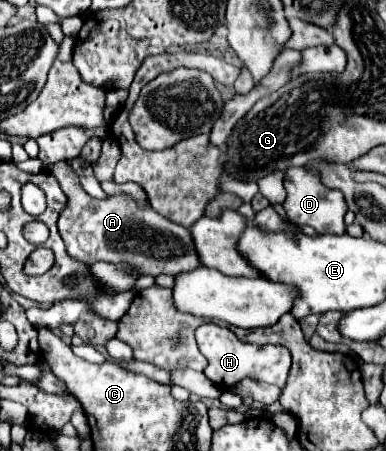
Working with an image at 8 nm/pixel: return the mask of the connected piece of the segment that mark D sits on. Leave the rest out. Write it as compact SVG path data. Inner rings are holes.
M303 167L287 169L285 189L287 189L287 199L283 203L283 209L289 221L297 225L311 225L317 233L345 233L343 217L347 213L347 203L345 203L345 197L337 189L323 187L319 183L319 177L311 171L305 171Z

